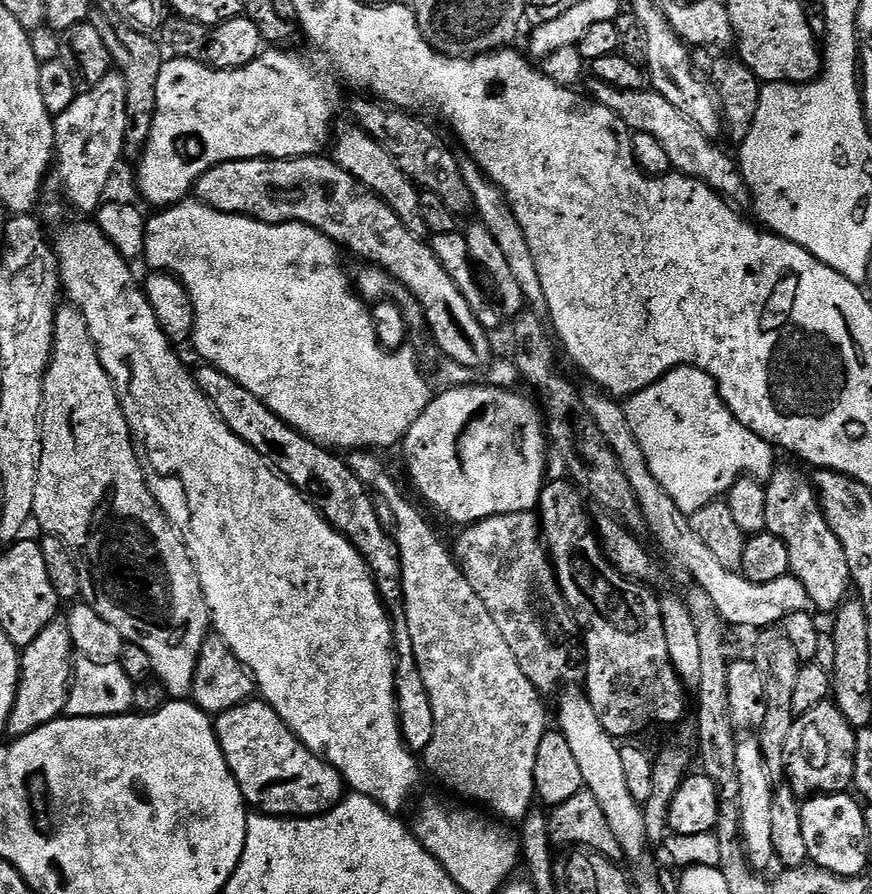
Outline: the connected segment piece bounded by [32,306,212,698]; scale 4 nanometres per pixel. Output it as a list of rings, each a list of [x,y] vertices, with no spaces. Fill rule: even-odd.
[[[60,306],[56,310],[52,360],[44,376],[42,454],[32,514],[47,535],[60,537],[76,557],[83,603],[91,604],[99,616],[122,634],[124,641],[146,650],[155,679],[168,691],[169,697],[191,697],[200,651],[212,628],[212,614],[187,546],[148,489],[148,478],[132,429],[124,417],[114,382],[100,364],[86,318],[71,306]]]

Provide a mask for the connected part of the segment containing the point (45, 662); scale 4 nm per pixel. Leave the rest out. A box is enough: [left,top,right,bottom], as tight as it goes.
[8,618,74,737]

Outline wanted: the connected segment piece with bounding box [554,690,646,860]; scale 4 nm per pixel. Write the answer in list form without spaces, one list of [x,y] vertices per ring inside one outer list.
[[[568,690],[560,700],[560,709],[554,716],[560,719],[558,730],[570,742],[570,751],[582,770],[584,787],[594,798],[598,798],[598,806],[602,806],[602,814],[608,823],[611,839],[624,851],[628,860],[640,860],[646,849],[646,824],[643,807],[634,802],[630,790],[626,790],[626,773],[622,767],[621,745],[598,722],[598,714],[594,714],[594,706],[587,695],[580,690]]]

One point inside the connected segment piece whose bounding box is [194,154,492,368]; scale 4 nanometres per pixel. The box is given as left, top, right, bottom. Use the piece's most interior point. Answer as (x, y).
(308, 190)

